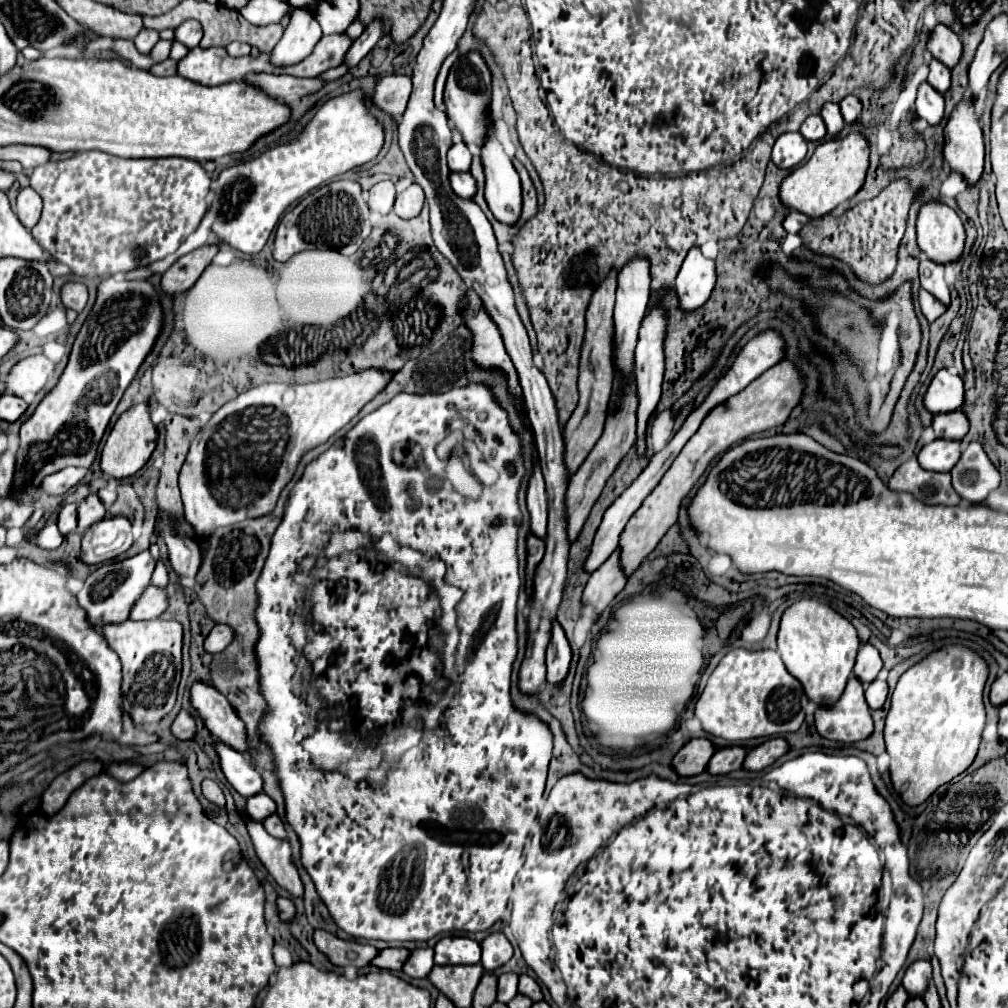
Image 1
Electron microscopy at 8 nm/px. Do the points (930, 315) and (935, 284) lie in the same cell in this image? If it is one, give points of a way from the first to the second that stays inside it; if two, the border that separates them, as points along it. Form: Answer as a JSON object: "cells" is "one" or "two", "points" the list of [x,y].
{"cells":"two","points":[[921,289],[926,289],[932,296],[934,296],[936,300],[939,300],[947,309]]}

